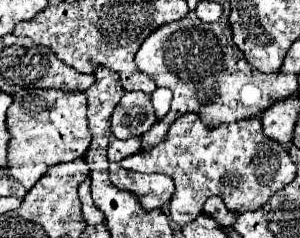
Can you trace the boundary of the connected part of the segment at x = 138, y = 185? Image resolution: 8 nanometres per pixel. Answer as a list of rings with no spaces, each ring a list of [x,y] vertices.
[[[119,163],[109,165],[111,183],[117,189],[135,193],[139,199],[139,205],[147,211],[161,209],[173,195],[173,183],[167,175],[143,175],[143,173],[131,173],[125,171]]]

